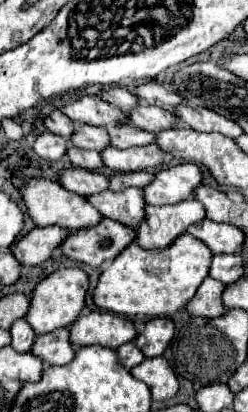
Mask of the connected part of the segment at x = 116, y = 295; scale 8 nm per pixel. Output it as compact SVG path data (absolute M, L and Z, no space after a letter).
M182 234L170 248L142 250L132 242L100 276L94 290L96 306L124 316L169 317L182 310L208 276L212 252L192 234Z

